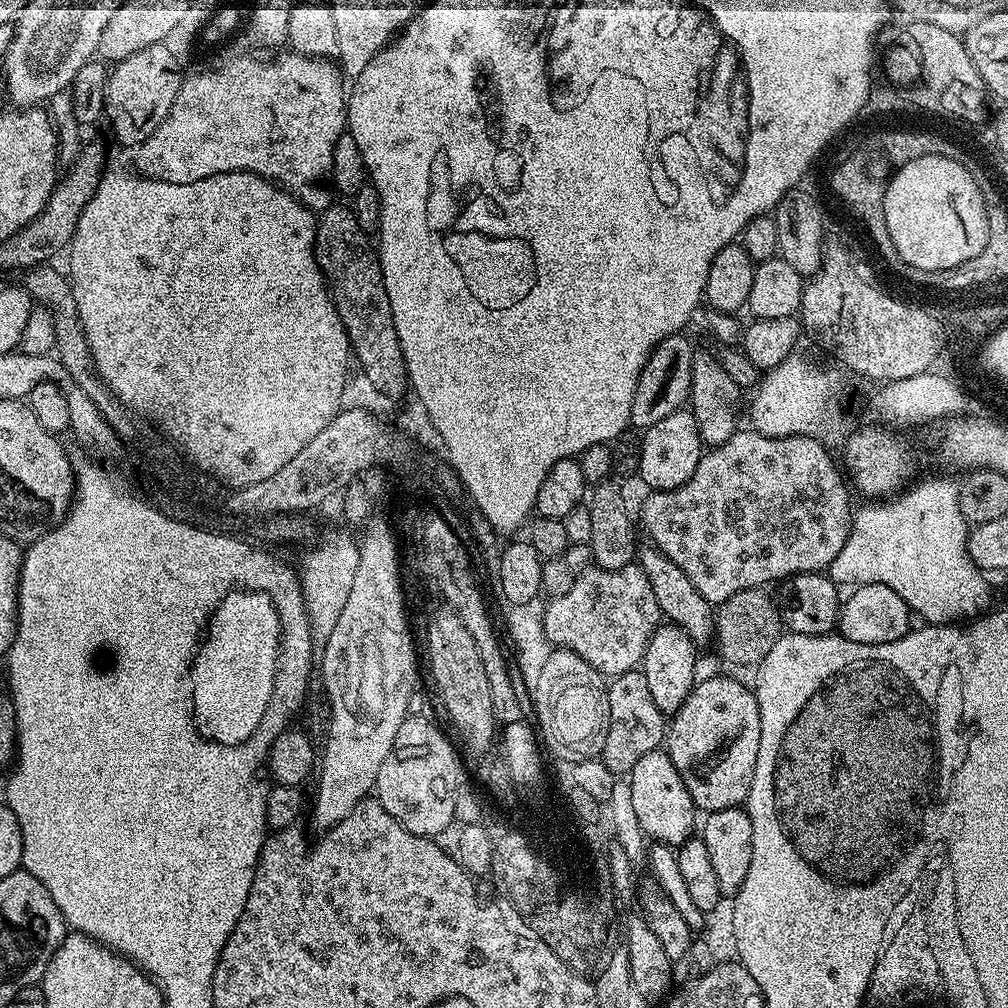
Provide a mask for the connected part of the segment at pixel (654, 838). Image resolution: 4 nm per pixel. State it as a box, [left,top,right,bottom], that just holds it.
[630,750,697,846]

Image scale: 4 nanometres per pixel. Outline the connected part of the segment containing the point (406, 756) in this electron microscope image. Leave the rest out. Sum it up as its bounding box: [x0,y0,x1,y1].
[374,714,462,838]

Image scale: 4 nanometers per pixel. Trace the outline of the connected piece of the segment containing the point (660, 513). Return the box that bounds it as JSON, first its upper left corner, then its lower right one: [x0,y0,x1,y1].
[638,430,854,606]

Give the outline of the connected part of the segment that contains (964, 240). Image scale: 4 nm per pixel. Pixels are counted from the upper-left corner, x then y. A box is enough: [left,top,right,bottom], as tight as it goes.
[885,156,988,269]

